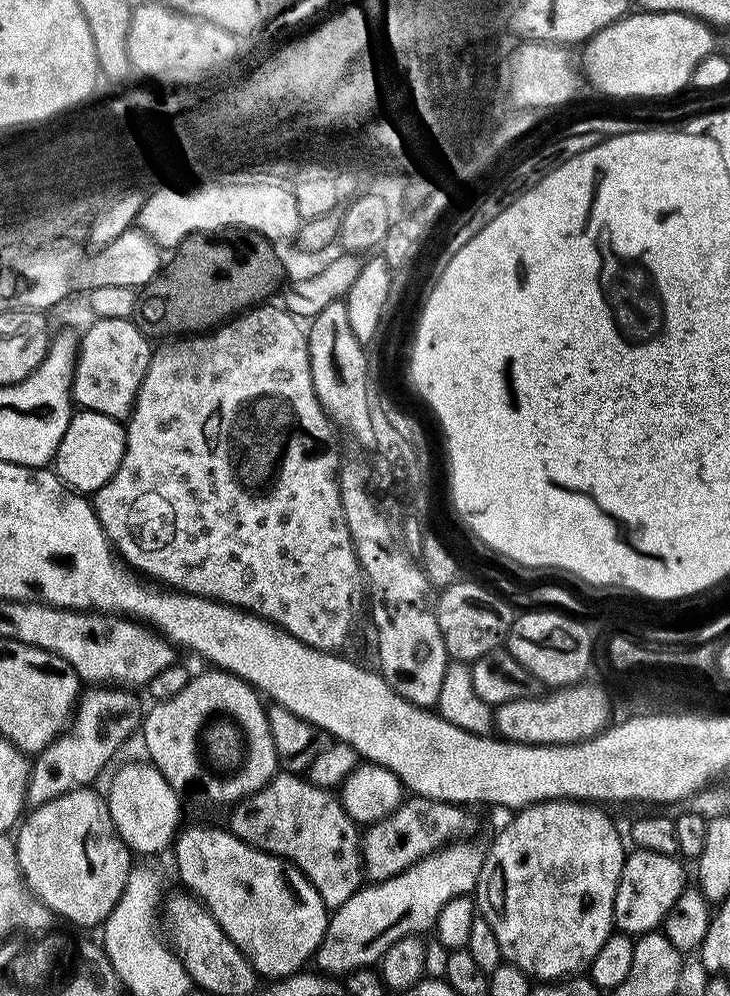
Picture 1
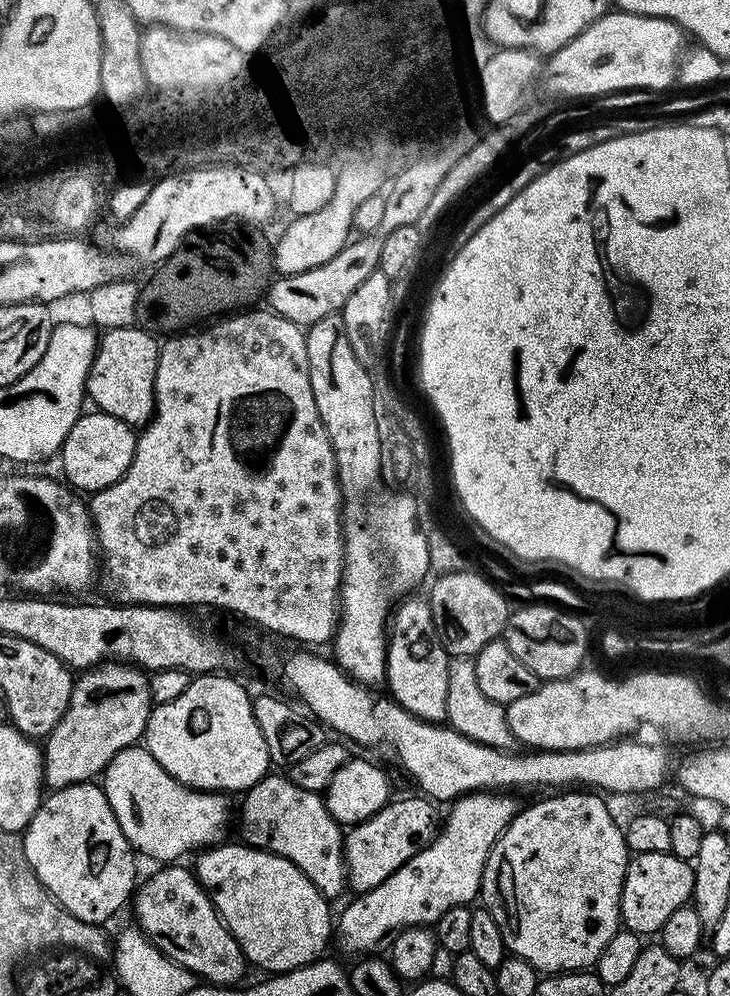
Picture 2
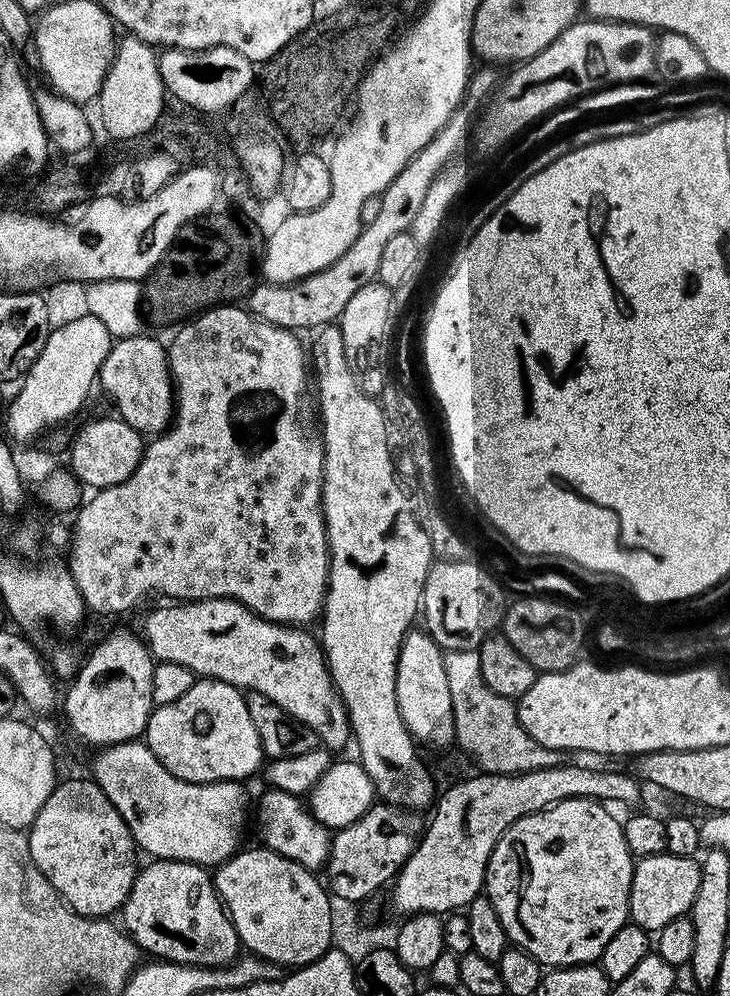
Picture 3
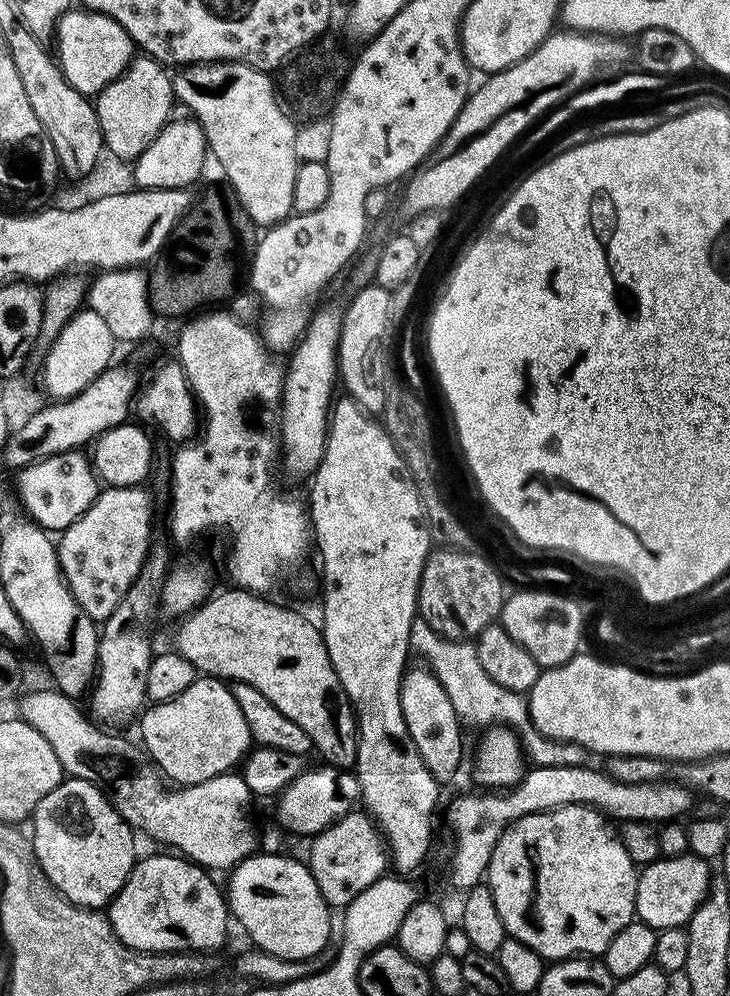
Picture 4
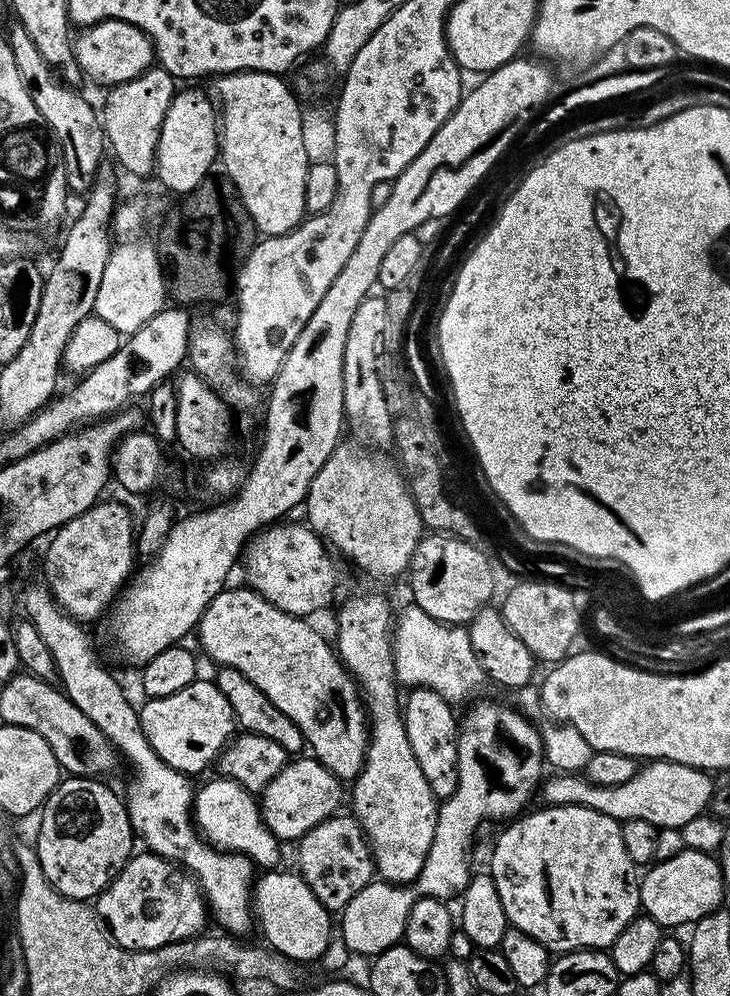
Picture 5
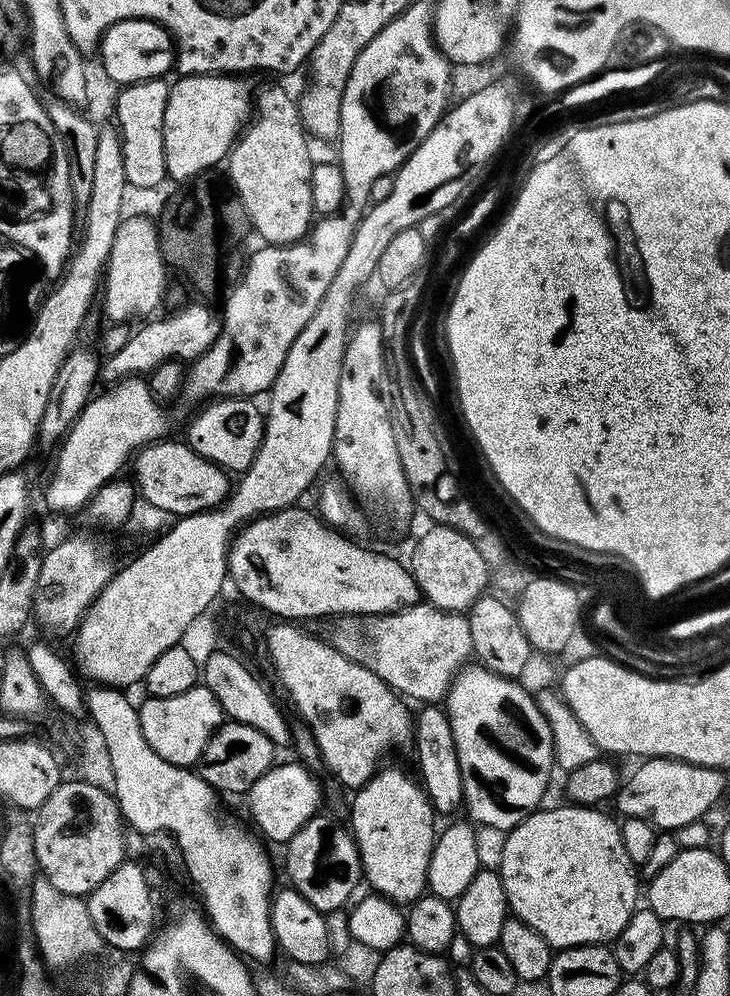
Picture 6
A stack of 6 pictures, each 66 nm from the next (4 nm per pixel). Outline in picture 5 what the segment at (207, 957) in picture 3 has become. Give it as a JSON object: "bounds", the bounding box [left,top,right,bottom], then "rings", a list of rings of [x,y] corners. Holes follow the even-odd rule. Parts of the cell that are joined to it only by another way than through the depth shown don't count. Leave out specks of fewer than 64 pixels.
{"bounds":[94,852,210,952],"rings":[[[139,852],[128,857],[119,874],[95,897],[94,907],[108,933],[131,952],[149,952],[177,940],[190,940],[201,935],[205,931],[204,923],[210,920],[210,912],[196,877],[181,865],[157,856],[155,852]]]}

